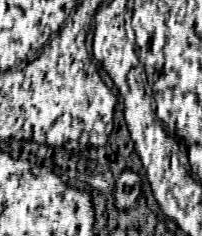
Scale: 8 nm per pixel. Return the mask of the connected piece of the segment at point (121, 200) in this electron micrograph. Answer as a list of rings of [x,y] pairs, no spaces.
[[[125,170],[119,178],[117,178],[117,184],[115,184],[115,206],[117,208],[133,208],[137,204],[137,198],[141,196],[141,190],[135,190],[139,188],[141,180],[135,172],[131,170]]]

